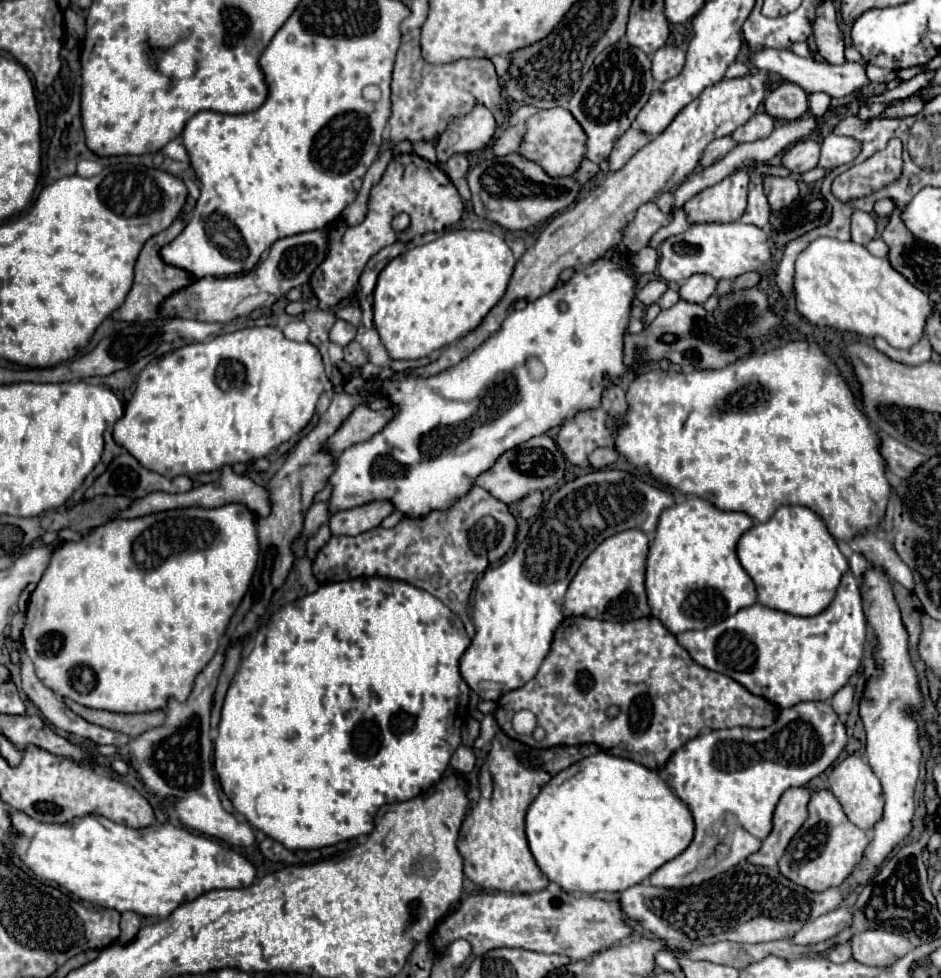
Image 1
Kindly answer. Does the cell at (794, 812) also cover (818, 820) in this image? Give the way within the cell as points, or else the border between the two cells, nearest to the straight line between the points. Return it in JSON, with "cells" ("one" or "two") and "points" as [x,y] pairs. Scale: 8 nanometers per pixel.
{"cells":"two","points":[[777,867],[791,839],[807,820],[807,805],[809,804],[811,793]]}

